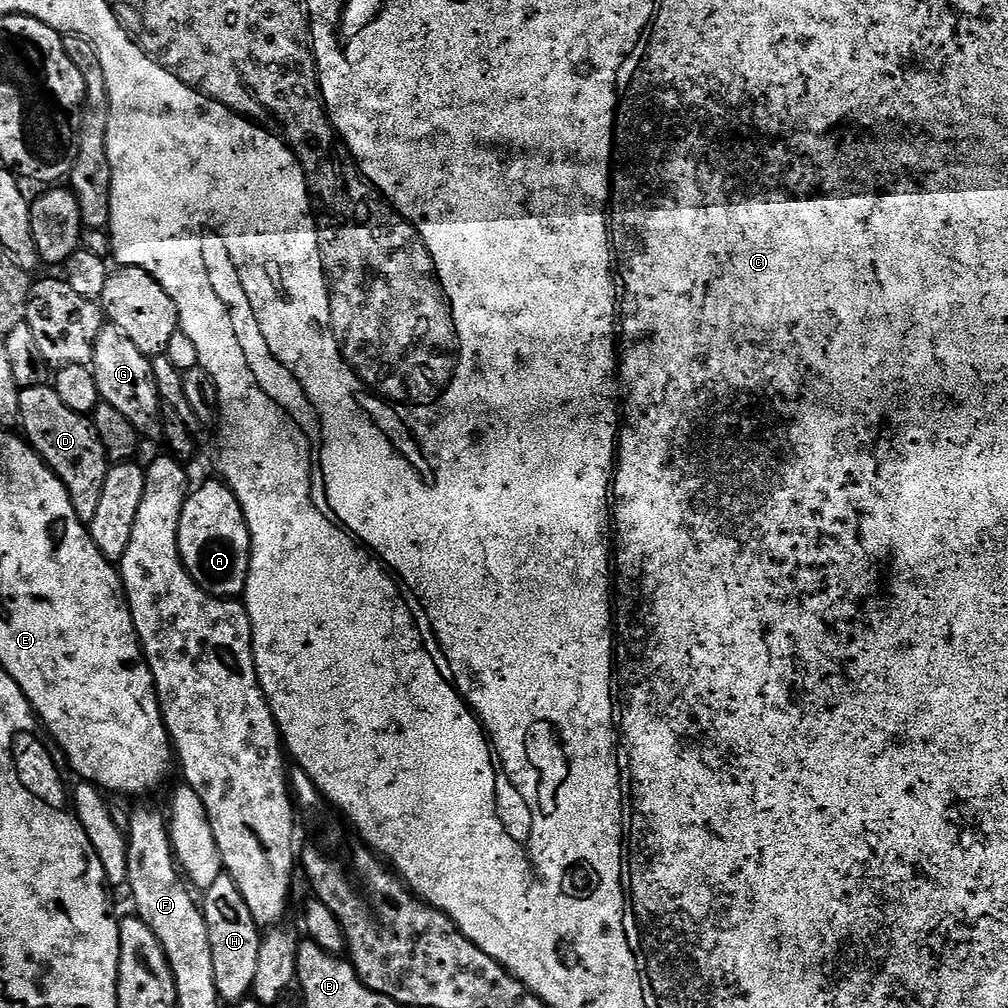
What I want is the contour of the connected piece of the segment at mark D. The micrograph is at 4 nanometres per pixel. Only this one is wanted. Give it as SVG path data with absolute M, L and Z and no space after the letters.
M52 386L20 389L19 427L24 428L23 439L32 445L32 449L42 457L49 470L66 486L80 521L86 526L91 525L94 513L98 511L98 501L102 498L102 486L106 482L106 474L110 467L108 455L104 452L95 428L81 413L70 410L66 406L66 402L62 402L62 398L58 398L55 387Z

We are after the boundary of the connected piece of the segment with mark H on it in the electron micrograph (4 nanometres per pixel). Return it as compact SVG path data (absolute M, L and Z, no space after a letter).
M227 874L214 878L214 886L203 889L202 907L206 918L206 930L210 930L210 955L214 957L214 986L218 986L218 994L225 1005L235 1006L240 1000L251 997L256 967L258 967L258 950L262 929L254 922L254 914L250 914L250 906L246 906L246 898L242 898L242 890Z

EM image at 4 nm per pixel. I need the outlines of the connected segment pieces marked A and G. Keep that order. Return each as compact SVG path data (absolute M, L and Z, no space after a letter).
M219 479L208 480L205 484L200 484L191 489L188 494L188 501L182 506L182 518L178 522L178 550L182 562L186 566L186 570L190 574L190 578L194 578L194 582L202 590L206 590L211 596L220 596L224 600L231 600L233 598L243 597L244 587L248 585L248 571L250 570L250 558L252 557L252 535L244 521L242 514L242 506L238 502L238 498L232 491L229 490L227 484L221 482Z
M106 326L96 339L91 369L103 403L119 410L143 439L159 441L163 437L161 402L151 359L144 356L134 342L117 328Z

